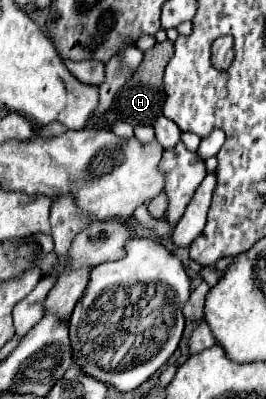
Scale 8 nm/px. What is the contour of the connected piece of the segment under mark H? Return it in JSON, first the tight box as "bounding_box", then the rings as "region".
{"bounding_box":[102,40,174,126],"region":[[[170,40],[156,44],[154,48],[144,52],[142,64],[134,72],[134,76],[124,84],[124,88],[114,96],[112,106],[102,116],[106,120],[106,124],[120,120],[120,122],[128,122],[130,126],[152,126],[156,122],[156,118],[162,114],[162,106],[164,106],[164,90],[162,90],[164,68],[170,62],[172,54],[174,54],[174,44]]]}

